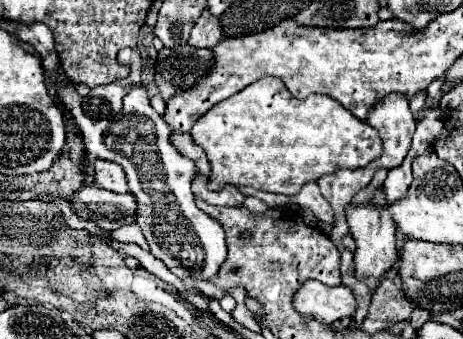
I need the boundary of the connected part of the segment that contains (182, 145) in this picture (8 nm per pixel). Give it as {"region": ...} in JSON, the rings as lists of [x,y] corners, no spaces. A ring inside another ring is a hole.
{"region":[[[172,131],[170,141],[172,141],[172,145],[174,145],[184,157],[188,157],[188,159],[192,159],[192,161],[196,163],[196,167],[198,167],[200,173],[208,175],[208,159],[206,159],[206,153],[204,153],[204,149],[200,149],[200,145],[196,145],[196,143],[192,141],[192,137],[190,137],[188,133],[176,133],[176,131]]]}

